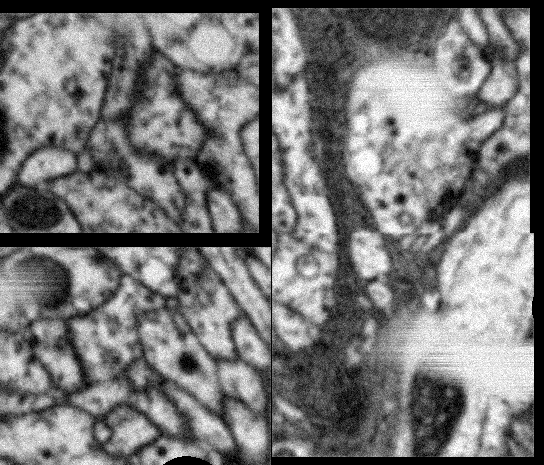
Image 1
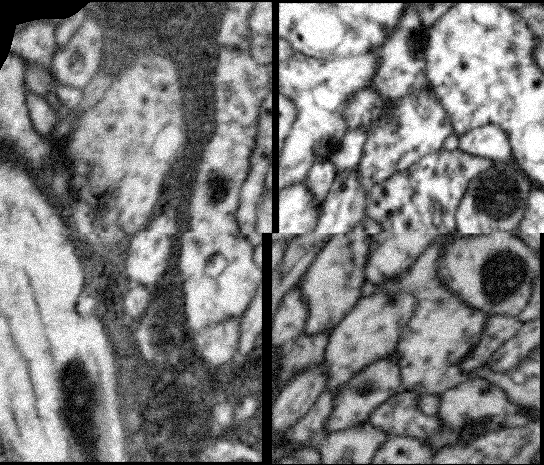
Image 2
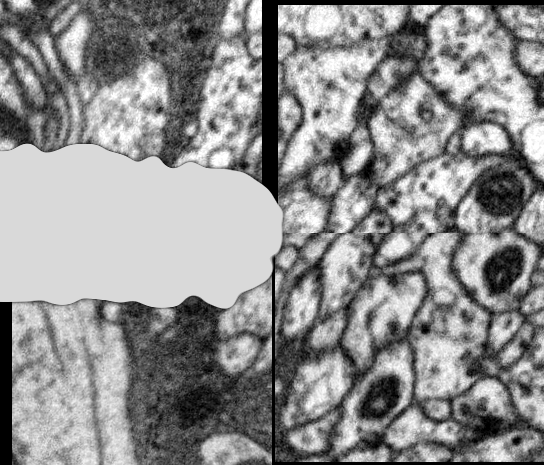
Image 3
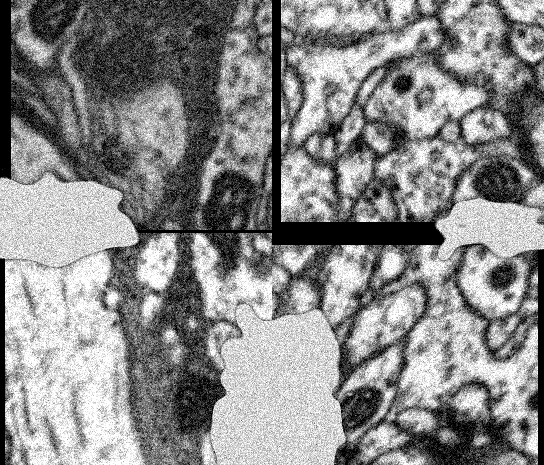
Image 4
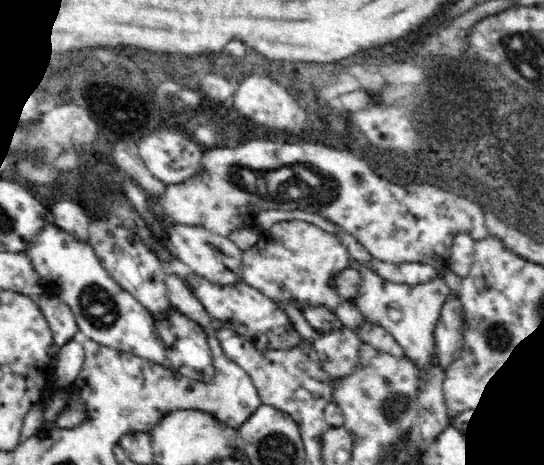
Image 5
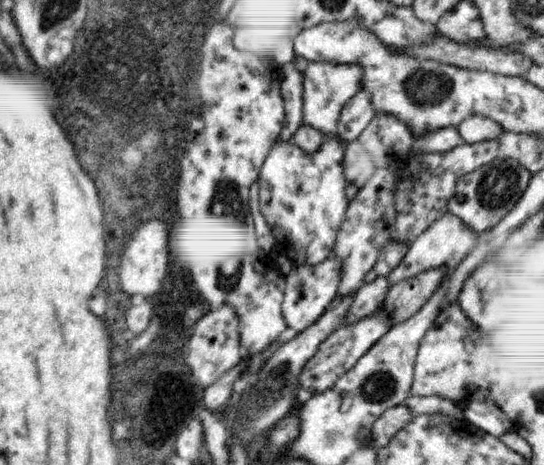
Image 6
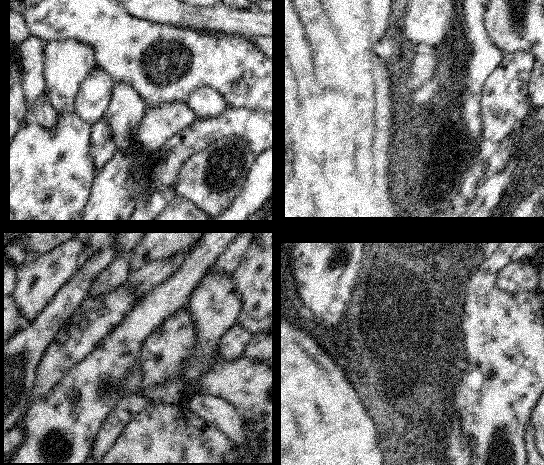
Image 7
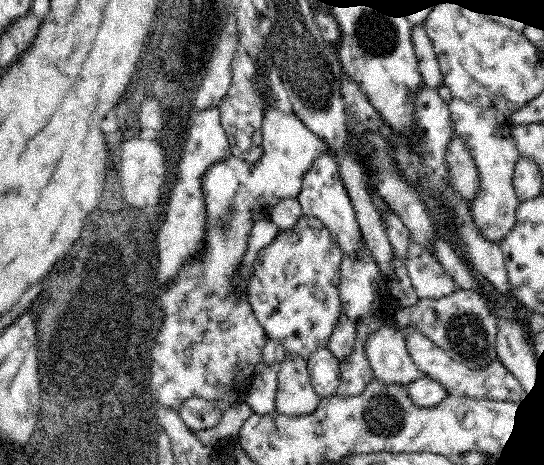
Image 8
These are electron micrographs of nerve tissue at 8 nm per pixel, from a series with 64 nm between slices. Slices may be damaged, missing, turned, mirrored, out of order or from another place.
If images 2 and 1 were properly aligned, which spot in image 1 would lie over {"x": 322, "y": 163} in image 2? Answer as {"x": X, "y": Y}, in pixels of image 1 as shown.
{"x": 217, "y": 182}

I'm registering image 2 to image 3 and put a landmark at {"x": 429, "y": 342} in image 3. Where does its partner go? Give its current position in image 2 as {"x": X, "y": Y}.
{"x": 422, "y": 345}

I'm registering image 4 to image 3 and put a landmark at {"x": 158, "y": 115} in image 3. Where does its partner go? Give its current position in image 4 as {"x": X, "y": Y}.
{"x": 182, "y": 118}

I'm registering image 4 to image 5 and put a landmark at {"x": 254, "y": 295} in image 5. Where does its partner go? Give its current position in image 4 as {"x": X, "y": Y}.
{"x": 336, "y": 253}

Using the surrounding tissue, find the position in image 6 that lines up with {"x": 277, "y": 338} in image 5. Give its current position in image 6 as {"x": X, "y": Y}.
{"x": 377, "y": 213}

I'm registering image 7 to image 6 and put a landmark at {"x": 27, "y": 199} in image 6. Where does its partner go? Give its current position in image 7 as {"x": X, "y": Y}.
{"x": 310, "y": 442}

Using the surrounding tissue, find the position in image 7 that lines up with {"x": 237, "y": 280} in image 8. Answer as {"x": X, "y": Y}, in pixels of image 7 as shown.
{"x": 525, "y": 414}

